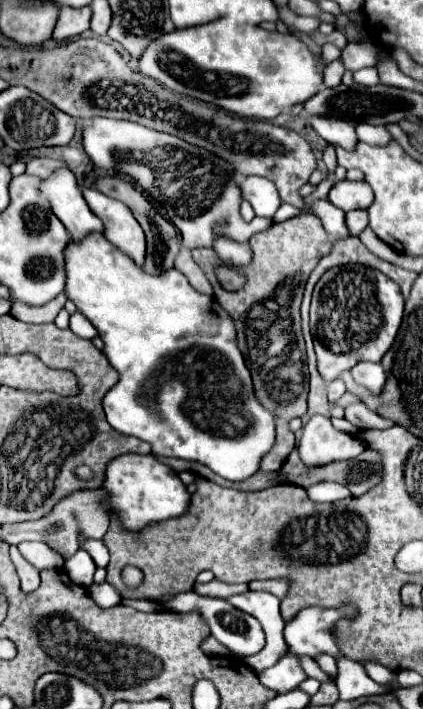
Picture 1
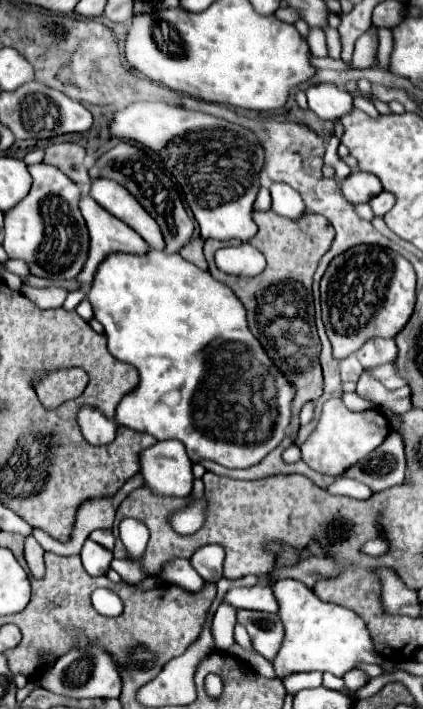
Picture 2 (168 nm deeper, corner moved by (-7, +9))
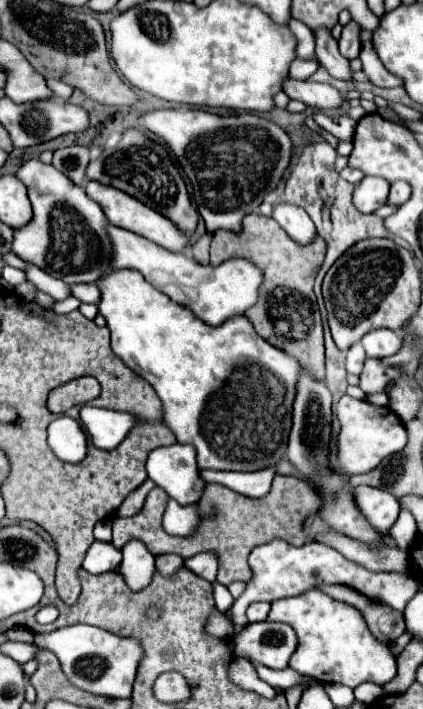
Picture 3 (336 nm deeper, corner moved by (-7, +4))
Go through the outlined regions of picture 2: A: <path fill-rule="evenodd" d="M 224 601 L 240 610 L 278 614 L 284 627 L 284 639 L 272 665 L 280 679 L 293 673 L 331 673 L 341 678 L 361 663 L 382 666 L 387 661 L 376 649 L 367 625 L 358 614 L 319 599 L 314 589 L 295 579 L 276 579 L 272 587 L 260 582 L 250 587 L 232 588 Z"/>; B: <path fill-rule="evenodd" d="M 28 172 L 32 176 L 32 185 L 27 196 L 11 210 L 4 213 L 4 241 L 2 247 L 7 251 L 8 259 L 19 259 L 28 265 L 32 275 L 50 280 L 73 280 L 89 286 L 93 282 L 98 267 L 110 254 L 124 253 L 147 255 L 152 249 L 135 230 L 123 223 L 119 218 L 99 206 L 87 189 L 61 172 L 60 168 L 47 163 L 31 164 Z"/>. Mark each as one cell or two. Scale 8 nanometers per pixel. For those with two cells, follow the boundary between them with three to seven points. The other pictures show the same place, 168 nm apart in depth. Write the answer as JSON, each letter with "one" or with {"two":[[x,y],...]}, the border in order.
{"A":{"two":[[272,587],[272,592],[278,606],[278,610],[275,612]]},"B":{"two":[[82,190],[78,206],[87,228],[89,247],[86,260],[76,278]]}}

